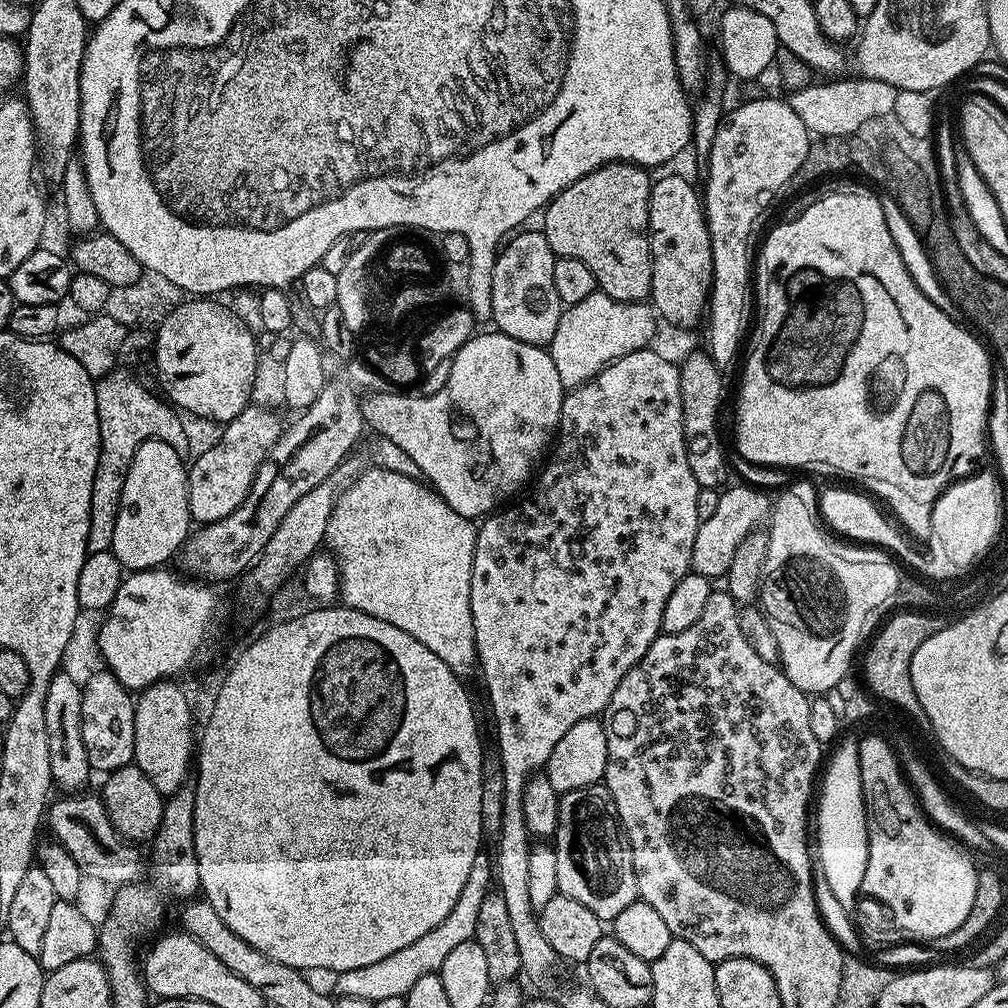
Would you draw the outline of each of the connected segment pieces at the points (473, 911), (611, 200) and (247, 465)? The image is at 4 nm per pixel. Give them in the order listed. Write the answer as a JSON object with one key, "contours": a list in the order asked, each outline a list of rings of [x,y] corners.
{"contours":[[[[480,851],[474,856],[473,865],[470,866],[466,886],[462,888],[454,909],[446,916],[445,921],[424,934],[422,938],[412,942],[403,950],[374,962],[371,966],[362,966],[361,969],[348,970],[339,973],[336,977],[337,993],[340,996],[356,997],[371,1000],[376,1003],[382,998],[405,997],[411,986],[430,972],[437,973],[446,960],[447,955],[460,946],[462,942],[471,940],[476,935],[478,911],[482,906],[482,899],[488,896],[494,880],[494,862],[487,851]]],[[[607,164],[567,184],[543,209],[542,231],[557,257],[578,258],[594,274],[596,287],[618,302],[645,303],[652,294],[652,242],[648,234],[648,203],[653,177],[638,164]]],[[[271,407],[244,408],[242,414],[223,425],[224,433],[218,444],[191,461],[188,468],[188,509],[197,525],[218,522],[242,506],[262,462],[280,437],[282,423],[275,414]]]]}

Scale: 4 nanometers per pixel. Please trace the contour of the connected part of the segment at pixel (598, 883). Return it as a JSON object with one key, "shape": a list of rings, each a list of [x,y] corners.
{"shape":[[[603,783],[582,786],[582,790],[561,795],[554,847],[558,858],[559,895],[582,902],[586,910],[594,910],[600,921],[615,920],[626,906],[638,899],[640,891],[632,851],[622,839],[614,798],[610,798],[610,790]]]}

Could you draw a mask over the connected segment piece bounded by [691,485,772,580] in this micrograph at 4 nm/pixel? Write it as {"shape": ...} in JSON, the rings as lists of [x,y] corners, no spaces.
{"shape":[[[731,485],[723,489],[713,517],[700,521],[698,538],[694,542],[691,571],[711,580],[725,577],[734,551],[746,538],[746,534],[757,531],[771,515],[771,497],[748,486]]]}

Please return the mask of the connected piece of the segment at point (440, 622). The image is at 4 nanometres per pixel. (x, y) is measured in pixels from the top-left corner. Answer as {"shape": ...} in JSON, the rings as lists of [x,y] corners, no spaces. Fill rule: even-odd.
{"shape":[[[375,466],[365,467],[360,477],[338,498],[324,535],[340,569],[338,596],[343,607],[362,610],[362,614],[370,614],[370,618],[382,618],[382,622],[406,630],[410,638],[418,638],[426,650],[438,654],[453,674],[468,678],[478,668],[476,631],[470,610],[470,574],[477,531],[477,525],[469,517],[454,511],[420,480],[390,474],[390,470]]]}

